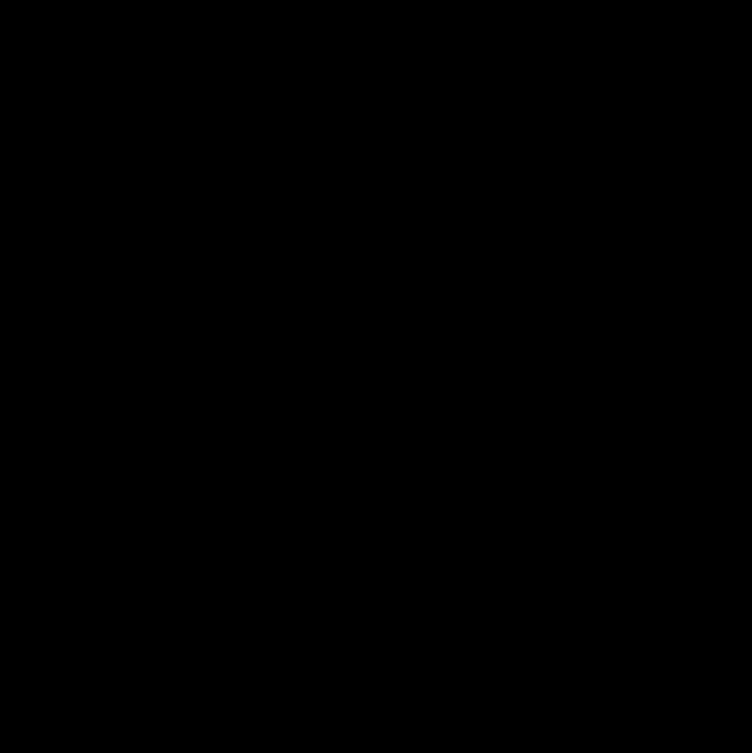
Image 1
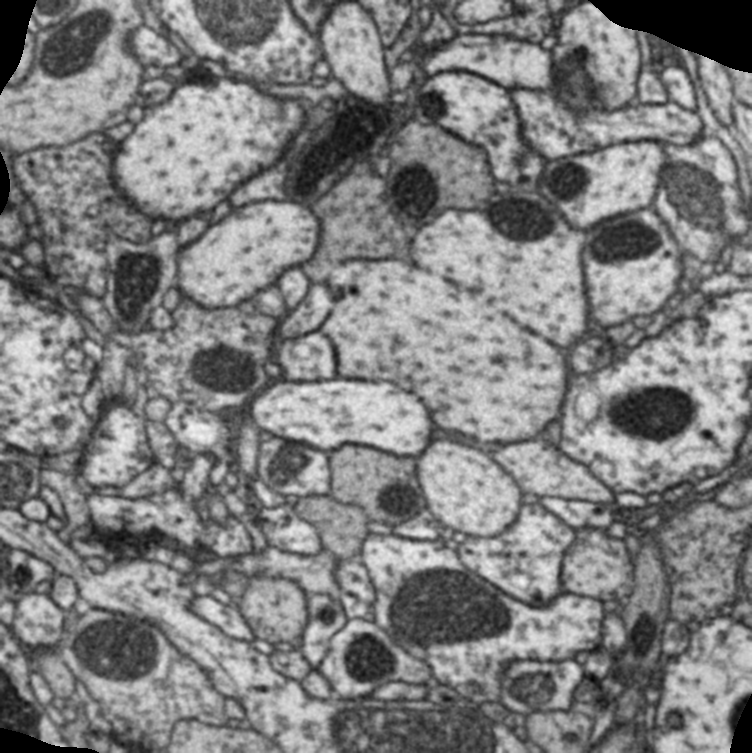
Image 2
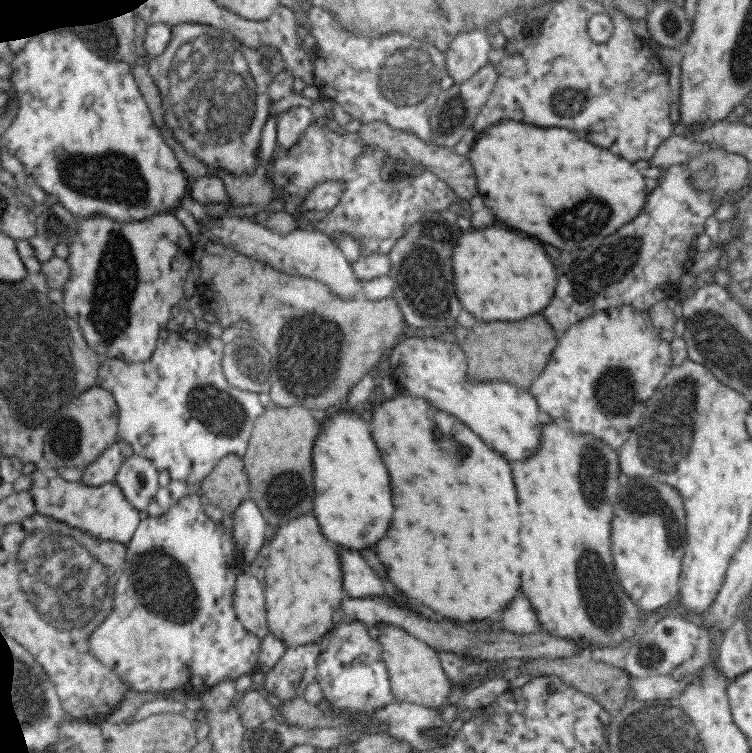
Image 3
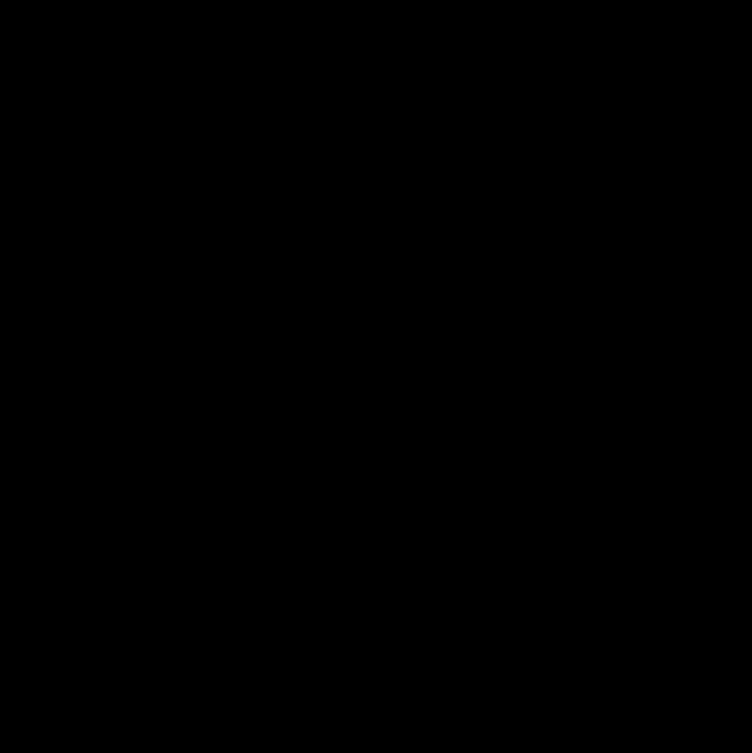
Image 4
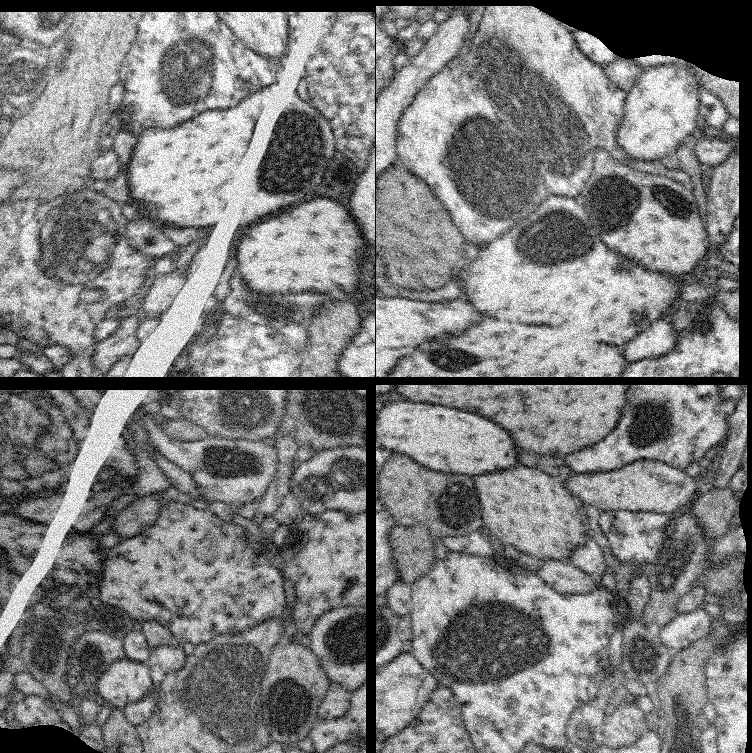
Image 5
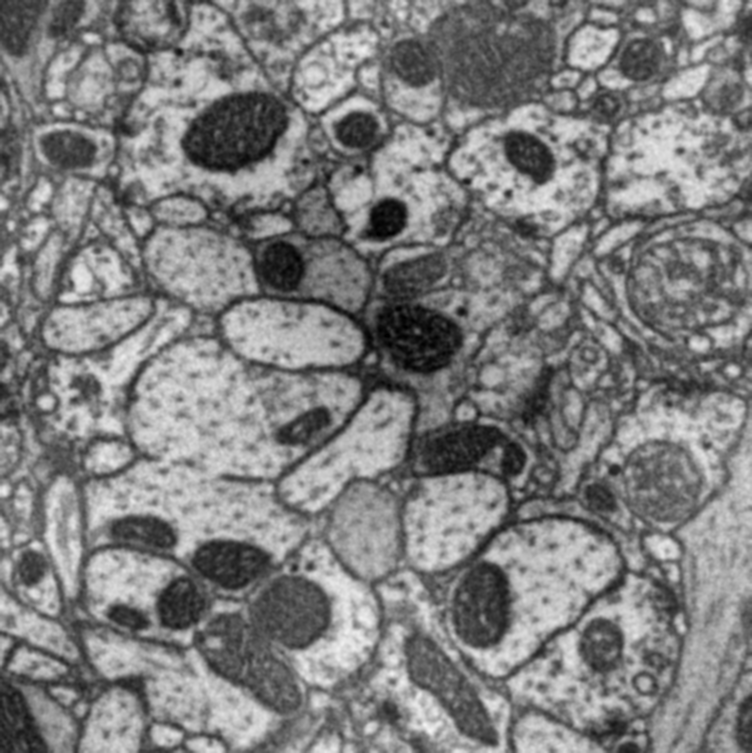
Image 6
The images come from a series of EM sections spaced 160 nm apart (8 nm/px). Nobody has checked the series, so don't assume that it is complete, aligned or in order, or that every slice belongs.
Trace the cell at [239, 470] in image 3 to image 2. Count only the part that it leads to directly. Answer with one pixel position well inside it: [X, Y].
[340, 527]

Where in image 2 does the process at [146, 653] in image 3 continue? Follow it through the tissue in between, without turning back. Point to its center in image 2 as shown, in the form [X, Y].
[444, 614]

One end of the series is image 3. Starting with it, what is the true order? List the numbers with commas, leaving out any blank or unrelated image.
3, 6, 5, 2

